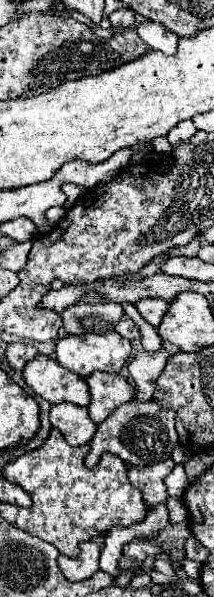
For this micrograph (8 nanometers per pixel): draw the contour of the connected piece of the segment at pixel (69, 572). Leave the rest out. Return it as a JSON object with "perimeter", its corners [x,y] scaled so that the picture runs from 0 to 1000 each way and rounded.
{"perimeter":[[[397,906],[369,913],[360,933],[276,930],[276,953],[322,973],[388,973],[463,956],[463,923],[472,916],[444,906]]]}

